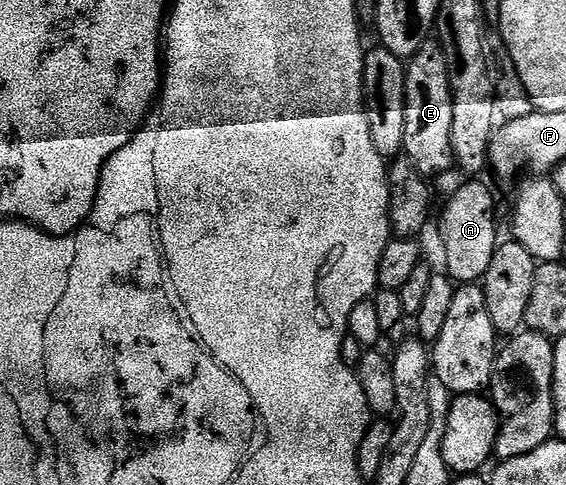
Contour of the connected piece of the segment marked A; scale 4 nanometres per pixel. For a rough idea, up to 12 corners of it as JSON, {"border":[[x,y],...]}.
{"border":[[463,180],[439,218],[445,273],[482,283],[501,235],[495,194]]}

